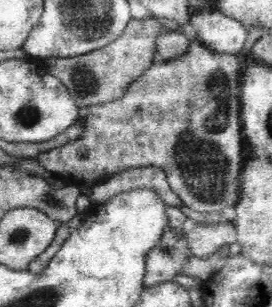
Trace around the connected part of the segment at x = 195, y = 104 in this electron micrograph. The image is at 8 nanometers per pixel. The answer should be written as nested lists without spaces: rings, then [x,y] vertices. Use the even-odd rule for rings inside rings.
[[[198,38],[189,40],[189,49],[185,55],[181,55],[179,59],[173,61],[154,62],[153,65],[137,77],[127,93],[115,101],[109,103],[91,105],[82,109],[84,114],[84,130],[81,135],[68,144],[50,149],[48,152],[40,153],[36,159],[39,164],[43,165],[45,169],[53,172],[64,180],[66,185],[83,185],[83,183],[92,183],[93,186],[103,183],[111,179],[121,171],[127,171],[131,167],[161,167],[166,173],[166,179],[171,189],[177,193],[179,199],[183,201],[184,205],[199,211],[199,213],[221,213],[225,211],[225,207],[235,207],[239,201],[239,177],[241,177],[241,169],[245,165],[246,160],[243,157],[243,124],[241,124],[241,71],[245,67],[245,55],[233,55],[229,53],[217,53],[209,49]]]

